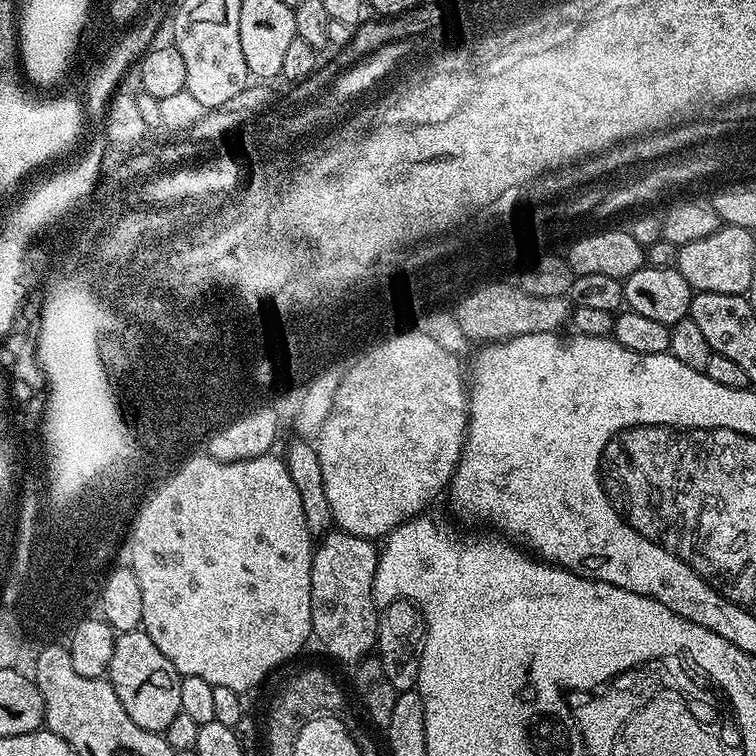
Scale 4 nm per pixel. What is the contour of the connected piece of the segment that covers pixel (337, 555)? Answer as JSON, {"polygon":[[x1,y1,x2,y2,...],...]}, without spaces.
{"polygon":[[329,530,319,537,318,547,312,553,312,630,315,639,320,639,321,646,334,659,349,666,365,659,376,648,378,605,372,591,379,561,373,541,339,530]]}

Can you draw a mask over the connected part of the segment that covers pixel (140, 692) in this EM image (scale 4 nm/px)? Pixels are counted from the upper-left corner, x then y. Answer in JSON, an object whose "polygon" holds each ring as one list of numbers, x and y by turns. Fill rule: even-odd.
{"polygon":[[143,630,122,632,116,637,114,658,110,658,110,666,106,679,114,686,114,694,118,694,118,702,122,702,126,714,130,714,130,722,138,722,142,730,164,733,166,726,174,722,182,706,182,679,180,671,150,642]]}

